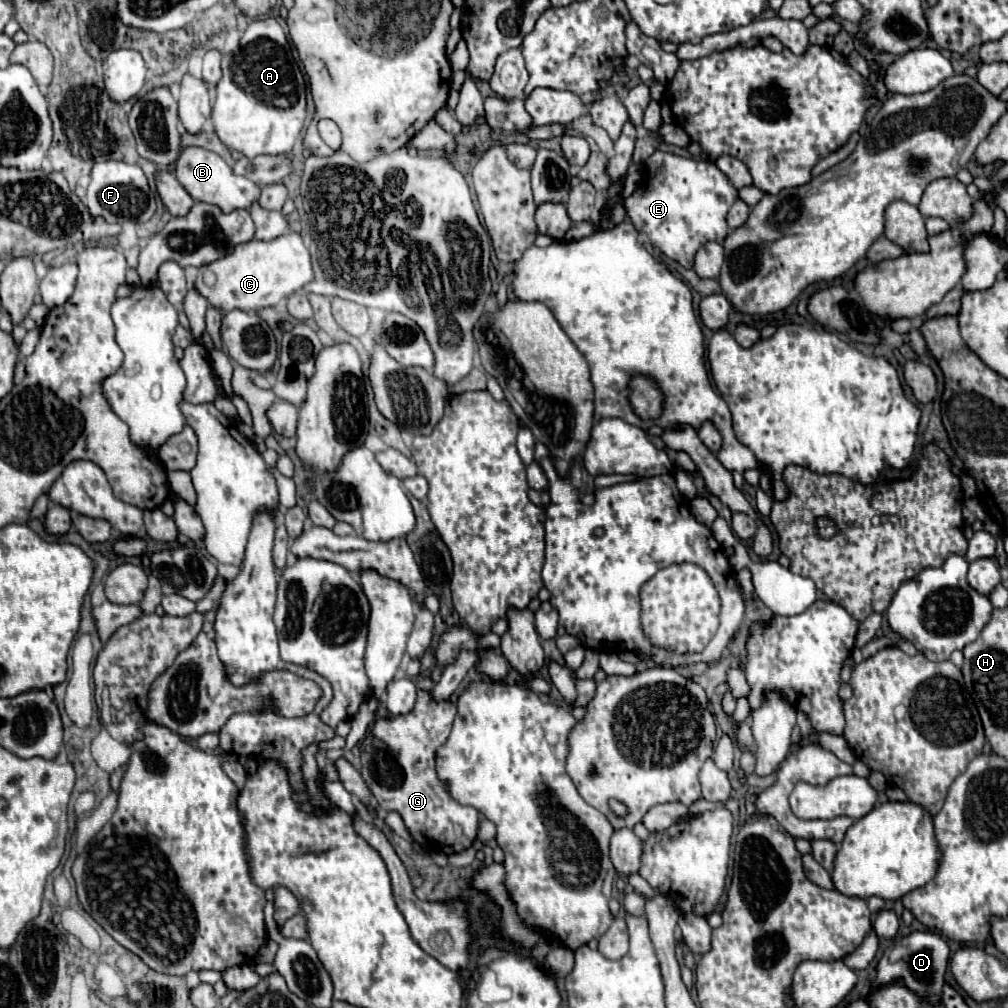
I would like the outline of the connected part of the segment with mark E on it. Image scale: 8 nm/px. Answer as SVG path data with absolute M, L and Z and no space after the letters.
M657 150L645 160L645 172L637 190L625 198L627 216L639 234L645 234L655 248L693 268L693 258L705 242L723 244L729 226L727 210L737 200L737 188L713 160L693 160Z

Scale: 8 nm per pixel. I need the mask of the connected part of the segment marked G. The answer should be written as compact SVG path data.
M419 690L417 704L409 714L377 720L369 736L361 742L361 776L371 788L379 808L397 812L411 838L429 854L441 852L449 856L467 850L477 838L479 828L477 810L455 802L435 772L435 750L447 742L455 712L457 708L451 700L435 704L429 692Z

